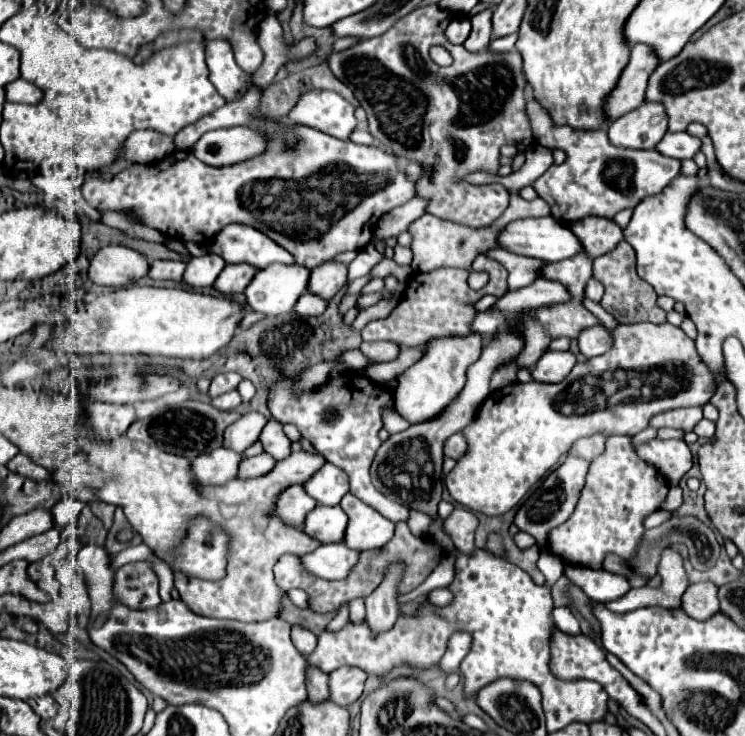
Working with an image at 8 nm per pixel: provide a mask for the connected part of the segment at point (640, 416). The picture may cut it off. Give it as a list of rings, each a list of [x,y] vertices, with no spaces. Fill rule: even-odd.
[[[643,322],[643,324],[619,324],[619,326],[613,328],[609,334],[611,334],[611,338],[613,338],[611,350],[607,350],[605,354],[595,356],[595,358],[591,358],[591,360],[585,360],[585,362],[581,362],[581,364],[575,364],[575,368],[569,372],[569,376],[567,376],[563,382],[559,382],[559,384],[543,384],[543,382],[535,382],[535,380],[531,380],[531,382],[527,382],[527,384],[523,384],[523,382],[513,382],[511,386],[499,388],[499,390],[495,390],[495,392],[491,392],[491,394],[487,396],[487,400],[481,404],[481,410],[477,410],[477,416],[473,418],[473,422],[461,430],[463,436],[467,438],[467,444],[469,444],[469,446],[467,446],[467,454],[457,460],[455,468],[453,468],[453,470],[447,474],[447,478],[445,478],[445,486],[447,486],[447,490],[451,490],[451,498],[453,498],[455,502],[467,506],[467,508],[473,510],[473,512],[483,512],[483,514],[487,514],[487,516],[505,514],[505,512],[509,512],[511,508],[515,508],[515,506],[519,504],[519,500],[527,494],[527,490],[529,490],[537,480],[541,480],[549,468],[557,466],[559,458],[563,458],[563,456],[567,454],[567,450],[573,446],[573,442],[577,442],[579,438],[589,438],[589,436],[593,436],[593,434],[597,434],[597,432],[603,434],[605,438],[607,438],[607,436],[615,436],[615,434],[619,434],[619,436],[635,436],[637,432],[645,430],[645,428],[649,426],[649,420],[651,420],[655,414],[659,414],[659,412],[667,412],[667,410],[675,410],[675,408],[687,408],[687,406],[703,406],[703,404],[709,402],[711,396],[715,394],[719,380],[725,378],[725,368],[723,368],[723,372],[719,372],[719,374],[707,370],[707,364],[699,358],[699,354],[697,354],[697,350],[695,350],[695,342],[693,342],[679,326],[673,326],[673,324],[669,324],[669,322],[665,322],[665,324],[651,324],[651,322]],[[495,504],[505,504],[505,508],[503,508],[503,510],[497,510]]]

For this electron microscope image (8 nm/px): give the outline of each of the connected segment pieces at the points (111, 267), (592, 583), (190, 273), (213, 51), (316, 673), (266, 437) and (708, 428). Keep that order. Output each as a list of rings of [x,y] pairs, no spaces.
[[[105,246],[89,264],[89,280],[101,286],[129,286],[147,272],[147,258],[127,246]]]
[[[565,566],[565,576],[581,588],[590,599],[607,603],[625,595],[631,586],[624,576],[607,572],[602,568],[589,570],[577,566]]]
[[[205,254],[201,258],[191,258],[187,262],[187,270],[183,274],[183,282],[191,288],[207,288],[213,286],[219,272],[225,268],[223,258],[215,254]]]
[[[209,40],[207,48],[207,66],[209,66],[209,80],[217,88],[219,94],[225,96],[225,100],[239,98],[249,86],[249,74],[245,70],[239,70],[233,58],[231,42],[227,40]]]
[[[307,666],[307,692],[311,702],[323,702],[329,698],[329,686],[327,686],[327,674],[323,670],[317,670],[317,666]]]
[[[269,420],[263,428],[263,434],[259,436],[259,442],[263,444],[263,450],[271,454],[275,460],[283,460],[291,454],[291,440],[285,436],[283,426],[275,420]]]
[[[703,418],[703,420],[695,426],[695,434],[697,434],[697,436],[703,436],[703,438],[713,438],[713,434],[715,434],[715,424],[713,424],[711,420]]]

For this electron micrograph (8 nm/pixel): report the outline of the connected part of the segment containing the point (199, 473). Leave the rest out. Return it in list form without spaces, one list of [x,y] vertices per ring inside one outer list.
[[[215,448],[191,460],[191,474],[203,486],[225,486],[235,478],[241,458],[243,454],[235,454],[233,450]]]

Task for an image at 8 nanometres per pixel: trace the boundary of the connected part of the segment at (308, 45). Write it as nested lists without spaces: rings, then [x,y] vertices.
[[[265,14],[263,22],[259,24],[259,46],[265,52],[265,60],[261,68],[253,74],[253,84],[259,88],[267,88],[273,84],[273,78],[279,70],[281,64],[293,60],[293,58],[303,58],[313,52],[313,42],[301,40],[297,46],[285,46],[283,44],[283,34],[281,34],[281,24],[277,22],[275,14]]]

